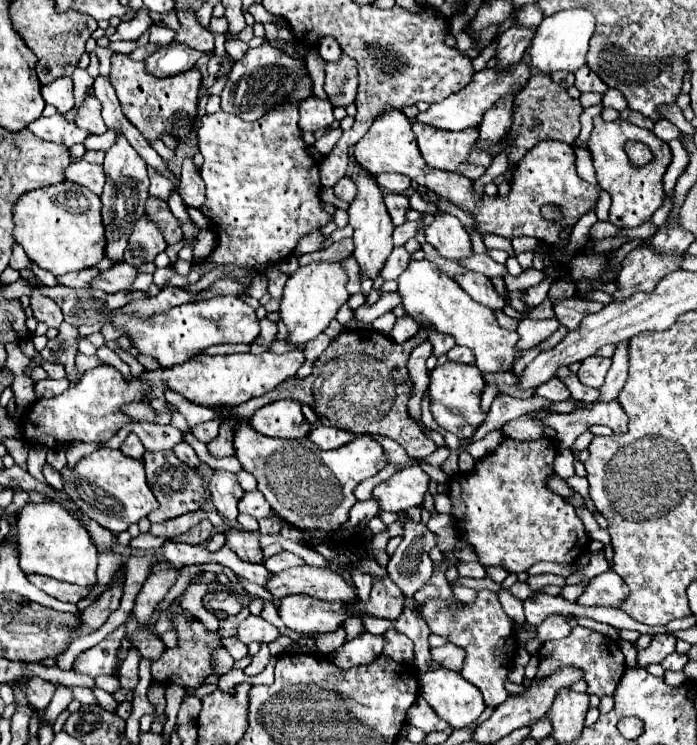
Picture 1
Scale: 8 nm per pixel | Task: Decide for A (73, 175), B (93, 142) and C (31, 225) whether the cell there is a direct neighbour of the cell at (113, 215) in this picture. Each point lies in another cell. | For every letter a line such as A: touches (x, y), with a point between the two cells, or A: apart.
A: touches (104, 180)
B: touches (114, 142)
C: touches (103, 226)

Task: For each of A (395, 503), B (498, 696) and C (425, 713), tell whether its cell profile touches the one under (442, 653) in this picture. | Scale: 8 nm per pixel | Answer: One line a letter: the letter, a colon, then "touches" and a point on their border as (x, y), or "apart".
A: apart
B: touches (465, 652)
C: apart

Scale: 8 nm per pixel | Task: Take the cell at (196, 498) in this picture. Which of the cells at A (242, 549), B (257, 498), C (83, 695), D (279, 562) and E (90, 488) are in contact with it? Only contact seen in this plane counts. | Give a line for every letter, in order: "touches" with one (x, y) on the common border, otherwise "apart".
A: apart
B: apart
C: apart
D: apart
E: touches (150, 488)

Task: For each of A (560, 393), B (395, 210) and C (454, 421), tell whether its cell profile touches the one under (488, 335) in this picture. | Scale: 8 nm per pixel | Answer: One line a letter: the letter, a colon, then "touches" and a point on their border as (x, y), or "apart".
A: apart
B: apart
C: touches (478, 369)

